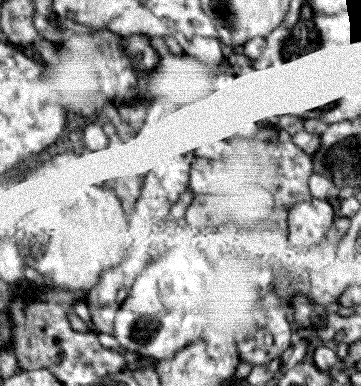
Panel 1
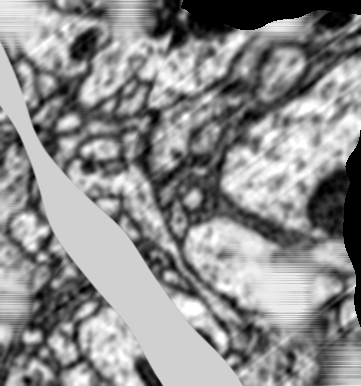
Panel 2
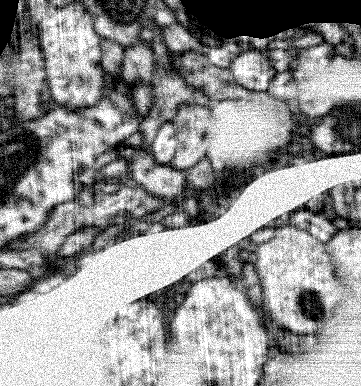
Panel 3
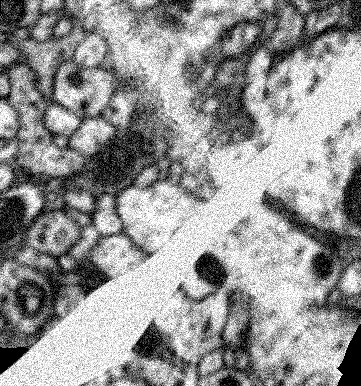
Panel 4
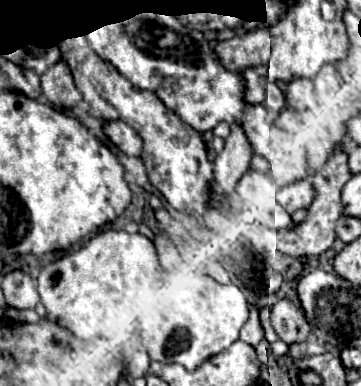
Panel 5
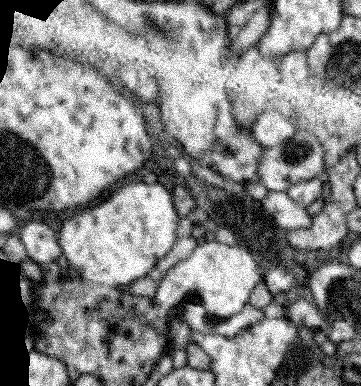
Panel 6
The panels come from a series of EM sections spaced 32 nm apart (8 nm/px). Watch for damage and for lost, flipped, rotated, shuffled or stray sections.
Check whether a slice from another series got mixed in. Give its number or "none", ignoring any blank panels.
none

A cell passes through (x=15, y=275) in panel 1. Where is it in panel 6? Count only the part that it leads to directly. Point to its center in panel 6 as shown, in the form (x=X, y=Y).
(x=42, y=243)

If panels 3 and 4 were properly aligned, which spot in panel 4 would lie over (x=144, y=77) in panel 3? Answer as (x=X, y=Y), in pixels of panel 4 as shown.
(x=54, y=31)

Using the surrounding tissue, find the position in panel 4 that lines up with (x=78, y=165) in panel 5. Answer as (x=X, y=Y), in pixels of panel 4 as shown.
(x=272, y=115)

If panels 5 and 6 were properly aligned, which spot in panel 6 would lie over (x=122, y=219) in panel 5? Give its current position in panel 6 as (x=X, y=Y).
(x=141, y=169)

